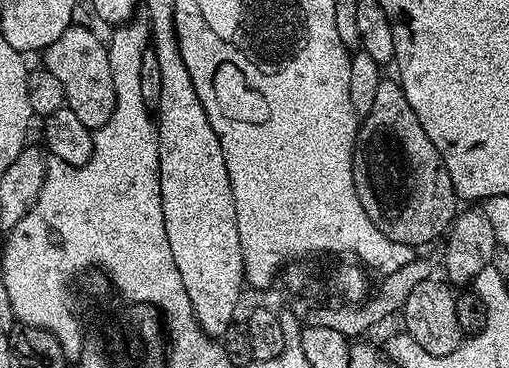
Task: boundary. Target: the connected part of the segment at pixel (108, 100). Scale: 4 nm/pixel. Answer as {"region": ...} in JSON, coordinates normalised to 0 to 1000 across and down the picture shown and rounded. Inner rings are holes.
{"region":[[[138,65],[84,141],[86,188],[100,196],[100,207],[116,215],[116,228],[124,228],[128,253],[128,285],[163,326],[163,337],[173,353],[191,353],[210,332],[218,315],[226,283],[226,228],[218,228],[218,163],[214,160],[212,122],[183,82],[173,82],[167,71]]]}

